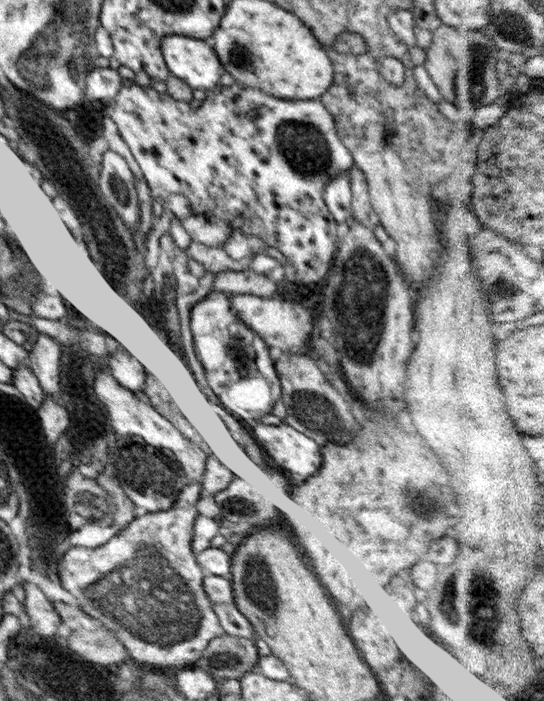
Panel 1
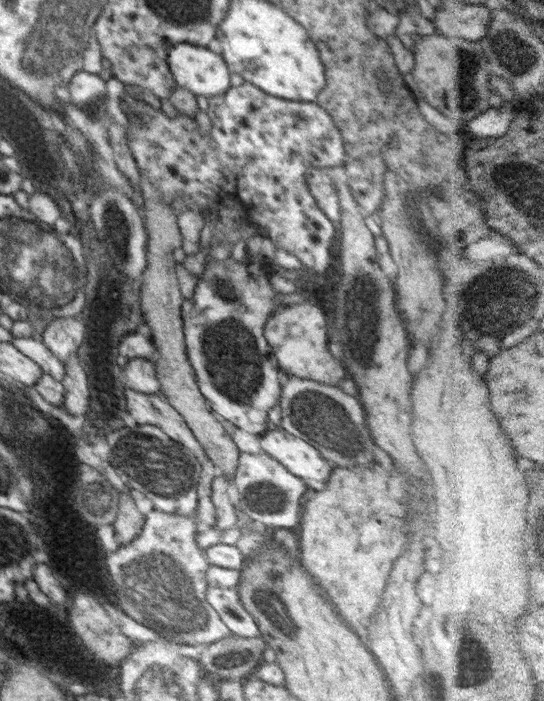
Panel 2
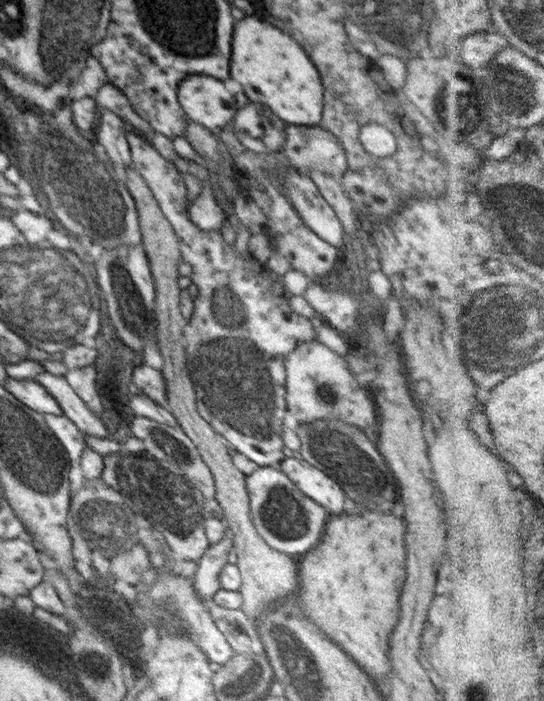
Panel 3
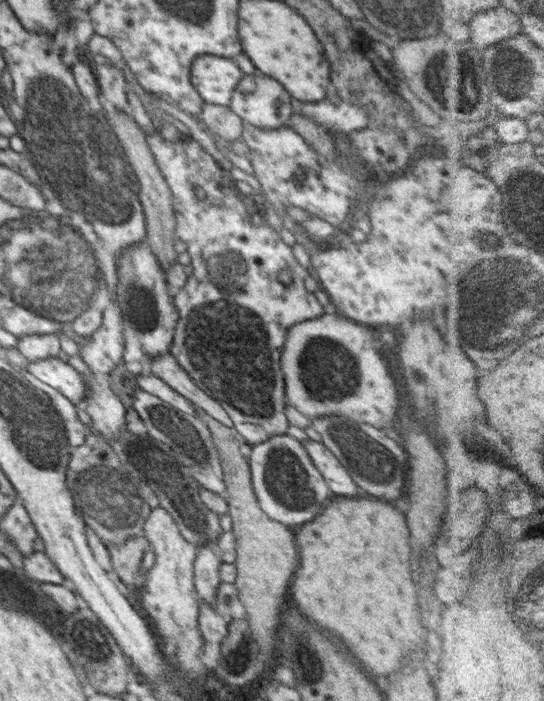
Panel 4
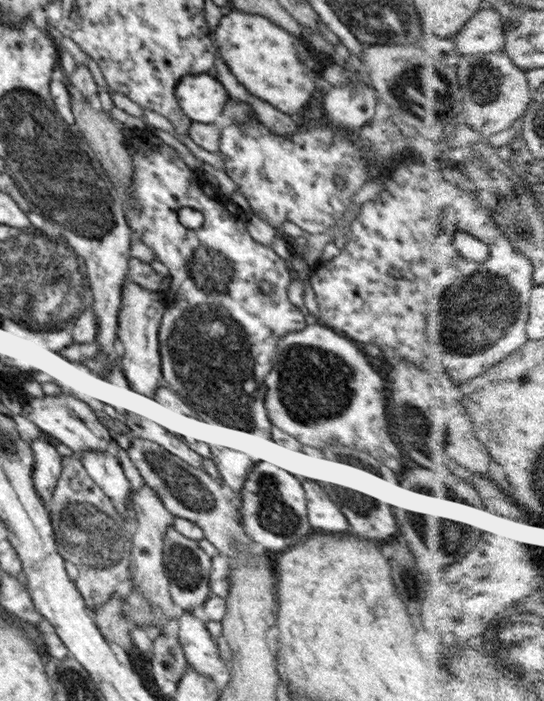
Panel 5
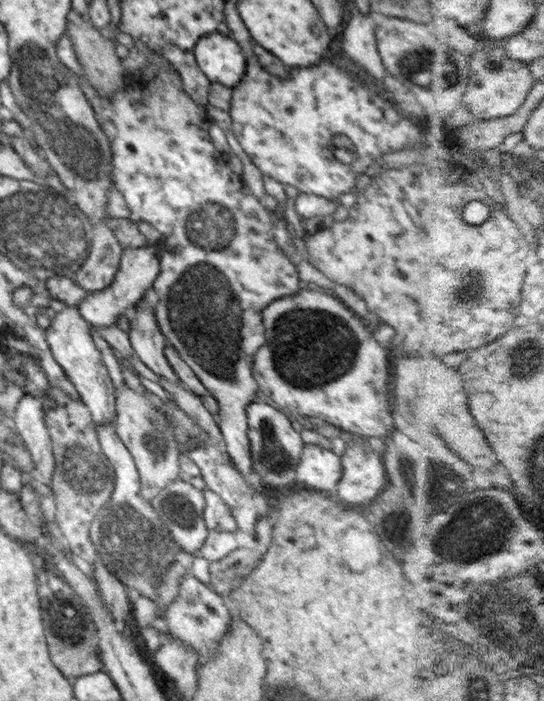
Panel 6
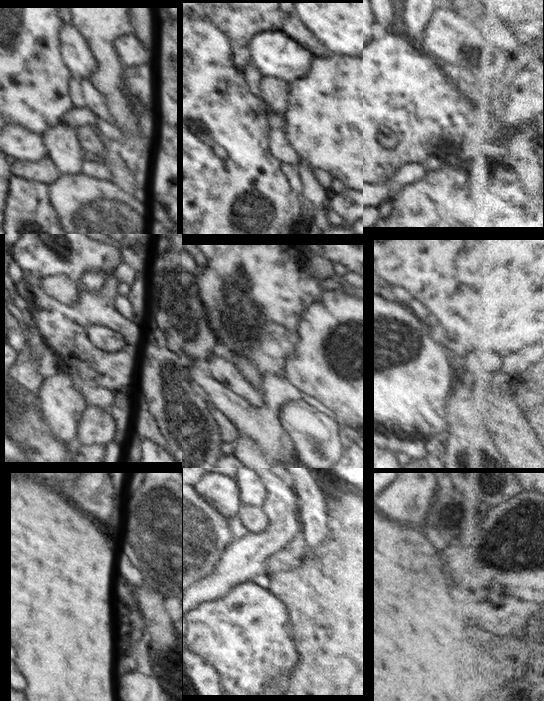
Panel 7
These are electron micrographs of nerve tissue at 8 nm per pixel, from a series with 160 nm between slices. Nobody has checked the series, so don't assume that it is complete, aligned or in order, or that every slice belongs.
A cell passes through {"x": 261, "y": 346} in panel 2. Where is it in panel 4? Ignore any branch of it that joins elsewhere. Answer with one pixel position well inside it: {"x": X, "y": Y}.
{"x": 231, "y": 345}

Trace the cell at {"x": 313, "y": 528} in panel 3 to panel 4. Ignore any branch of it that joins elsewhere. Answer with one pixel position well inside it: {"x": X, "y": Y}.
{"x": 289, "y": 489}

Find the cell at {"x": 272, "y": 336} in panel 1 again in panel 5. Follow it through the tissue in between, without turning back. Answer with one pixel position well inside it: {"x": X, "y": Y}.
{"x": 315, "y": 370}

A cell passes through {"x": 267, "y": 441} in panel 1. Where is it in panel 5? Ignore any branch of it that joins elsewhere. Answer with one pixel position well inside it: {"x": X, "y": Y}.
{"x": 324, "y": 515}

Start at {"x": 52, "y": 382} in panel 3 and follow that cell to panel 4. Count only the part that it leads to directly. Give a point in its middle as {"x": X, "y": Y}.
{"x": 108, "y": 415}

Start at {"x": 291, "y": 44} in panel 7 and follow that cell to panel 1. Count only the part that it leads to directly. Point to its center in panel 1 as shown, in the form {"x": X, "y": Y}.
{"x": 193, "y": 62}

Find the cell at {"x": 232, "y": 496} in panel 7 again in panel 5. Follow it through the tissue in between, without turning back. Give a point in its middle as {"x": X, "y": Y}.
{"x": 186, "y": 566}

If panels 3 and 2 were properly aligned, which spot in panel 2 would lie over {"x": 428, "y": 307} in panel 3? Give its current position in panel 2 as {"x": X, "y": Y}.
{"x": 427, "y": 283}

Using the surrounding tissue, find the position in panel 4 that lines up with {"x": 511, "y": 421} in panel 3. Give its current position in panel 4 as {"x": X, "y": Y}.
{"x": 509, "y": 398}

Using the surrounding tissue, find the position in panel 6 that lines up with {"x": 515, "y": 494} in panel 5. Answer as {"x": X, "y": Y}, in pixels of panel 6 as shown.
{"x": 499, "y": 471}

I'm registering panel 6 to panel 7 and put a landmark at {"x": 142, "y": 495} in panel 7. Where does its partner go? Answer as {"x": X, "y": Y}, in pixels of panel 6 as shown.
{"x": 108, "y": 502}

